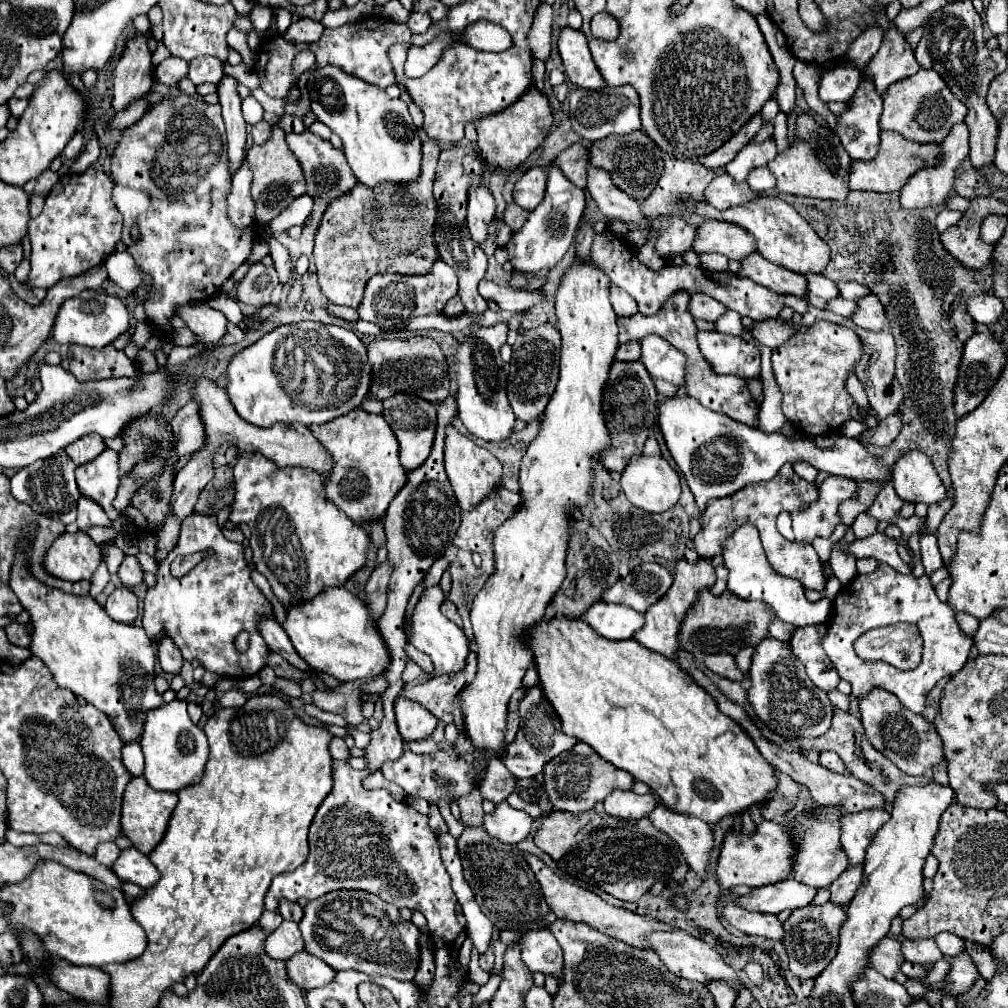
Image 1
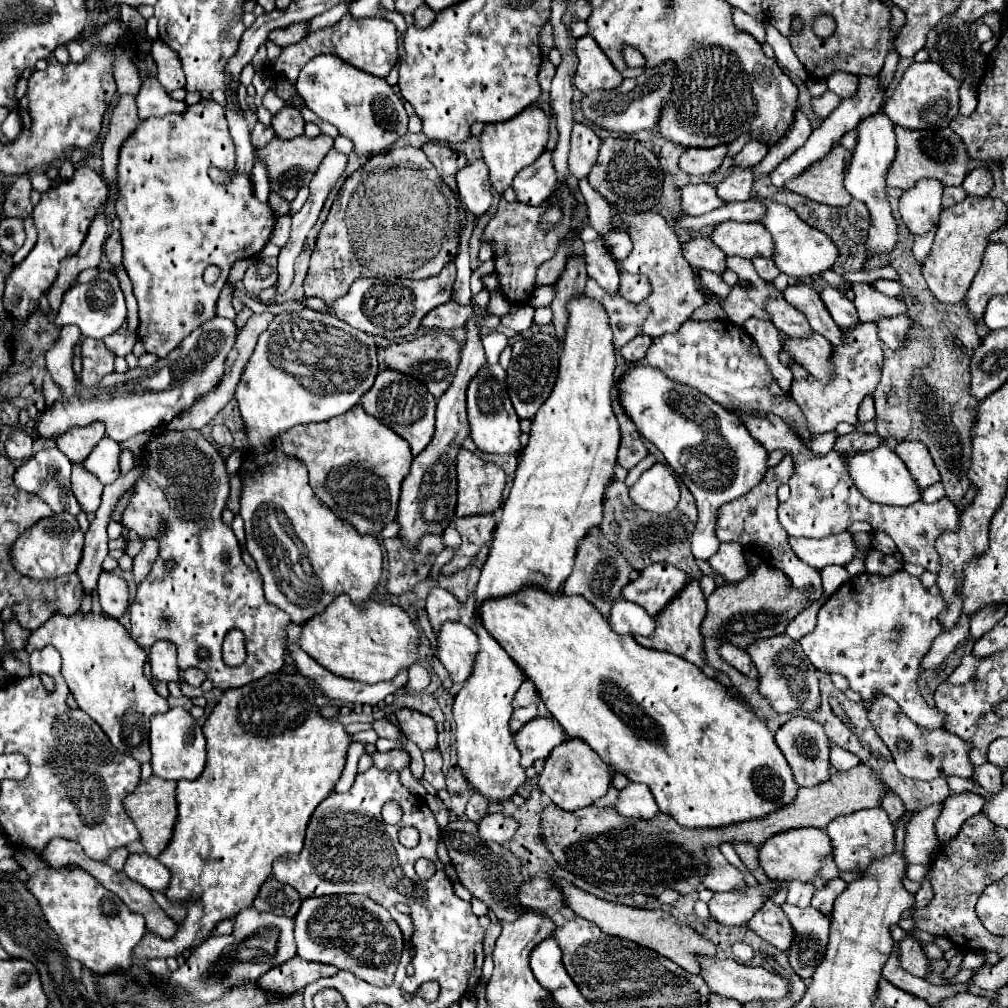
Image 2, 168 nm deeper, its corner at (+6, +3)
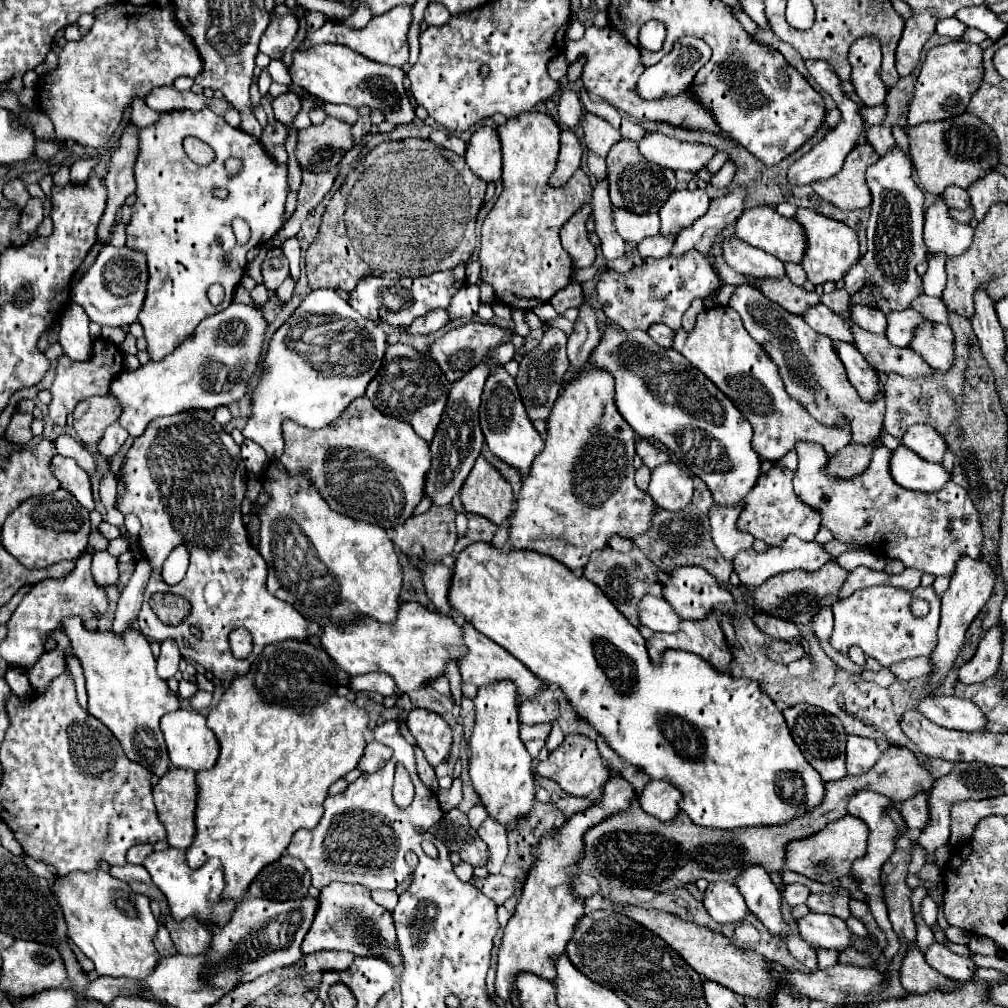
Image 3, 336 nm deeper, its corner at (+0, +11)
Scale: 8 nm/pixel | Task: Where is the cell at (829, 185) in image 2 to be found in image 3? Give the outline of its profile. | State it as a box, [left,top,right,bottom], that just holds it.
[811,144,879,210]

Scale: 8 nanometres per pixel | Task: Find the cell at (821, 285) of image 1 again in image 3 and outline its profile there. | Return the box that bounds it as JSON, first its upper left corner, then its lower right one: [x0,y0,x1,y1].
[853,306,885,334]

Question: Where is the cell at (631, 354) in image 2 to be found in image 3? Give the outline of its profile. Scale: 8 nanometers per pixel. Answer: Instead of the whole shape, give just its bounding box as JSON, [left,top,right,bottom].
[647,324,673,348]

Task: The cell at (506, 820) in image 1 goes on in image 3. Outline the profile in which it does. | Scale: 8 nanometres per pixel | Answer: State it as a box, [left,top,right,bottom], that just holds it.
[479,818,507,874]

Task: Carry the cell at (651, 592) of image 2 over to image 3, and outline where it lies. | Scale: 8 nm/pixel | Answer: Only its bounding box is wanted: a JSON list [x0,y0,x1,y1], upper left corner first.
[661,566,733,620]

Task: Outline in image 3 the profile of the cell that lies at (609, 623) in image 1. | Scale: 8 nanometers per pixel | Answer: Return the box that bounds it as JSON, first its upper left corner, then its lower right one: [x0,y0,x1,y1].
[637,594,681,632]

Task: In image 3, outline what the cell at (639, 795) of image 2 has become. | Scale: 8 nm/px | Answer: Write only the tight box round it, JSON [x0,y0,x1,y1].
[639,780,681,822]

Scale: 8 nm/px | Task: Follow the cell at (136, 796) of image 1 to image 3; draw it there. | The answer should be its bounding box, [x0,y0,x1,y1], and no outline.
[153,768,197,850]

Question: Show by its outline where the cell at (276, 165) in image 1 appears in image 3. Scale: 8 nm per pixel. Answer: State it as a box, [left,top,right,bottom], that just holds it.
[295,118,353,172]

